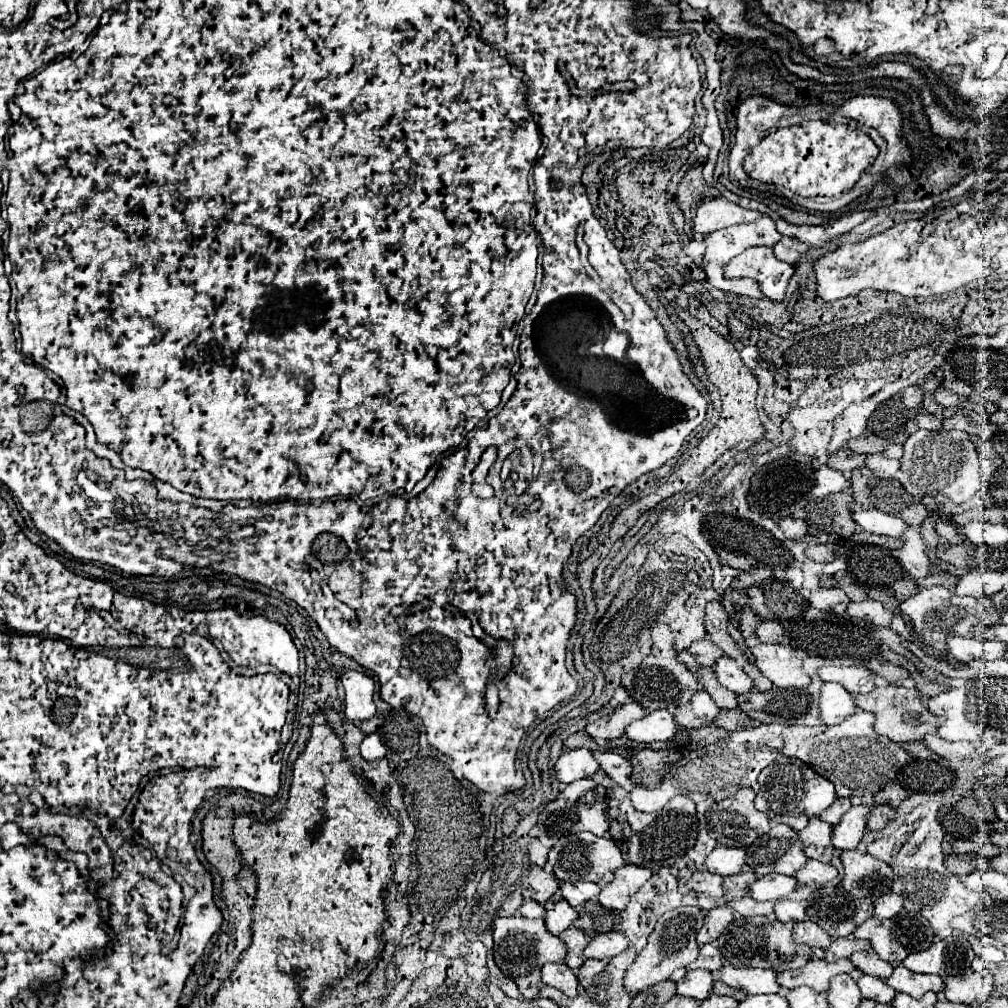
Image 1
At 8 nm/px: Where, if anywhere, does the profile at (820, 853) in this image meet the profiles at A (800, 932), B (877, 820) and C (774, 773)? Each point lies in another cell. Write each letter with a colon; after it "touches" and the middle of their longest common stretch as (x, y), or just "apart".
A: apart
B: apart
C: touches (807, 822)

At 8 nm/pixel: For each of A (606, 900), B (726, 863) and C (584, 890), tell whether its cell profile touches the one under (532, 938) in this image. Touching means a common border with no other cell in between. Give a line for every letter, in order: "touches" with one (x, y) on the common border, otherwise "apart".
A: apart
B: apart
C: apart

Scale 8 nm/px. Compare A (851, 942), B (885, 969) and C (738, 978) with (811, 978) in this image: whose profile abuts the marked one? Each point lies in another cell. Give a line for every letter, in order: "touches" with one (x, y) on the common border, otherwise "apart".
A: touches (835, 960)
B: touches (854, 965)
C: touches (778, 982)

